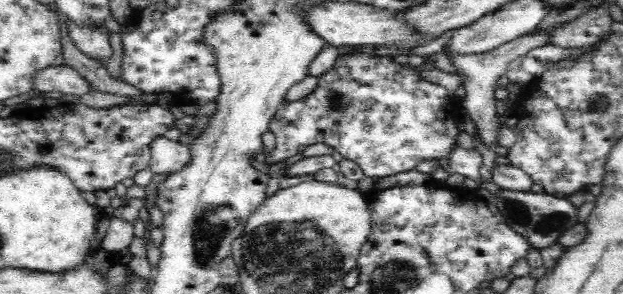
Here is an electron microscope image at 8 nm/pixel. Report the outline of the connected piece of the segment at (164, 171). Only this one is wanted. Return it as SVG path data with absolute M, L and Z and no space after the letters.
M165 137L155 139L151 143L150 170L155 175L173 175L189 167L193 161L193 152L187 146L187 141L171 140Z

